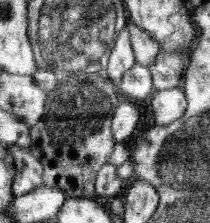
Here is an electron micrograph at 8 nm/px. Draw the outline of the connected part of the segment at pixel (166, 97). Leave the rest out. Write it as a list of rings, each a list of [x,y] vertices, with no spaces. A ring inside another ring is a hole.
[[[181,87],[153,91],[150,103],[153,103],[153,112],[158,126],[174,123],[185,113],[188,106],[186,95]]]

